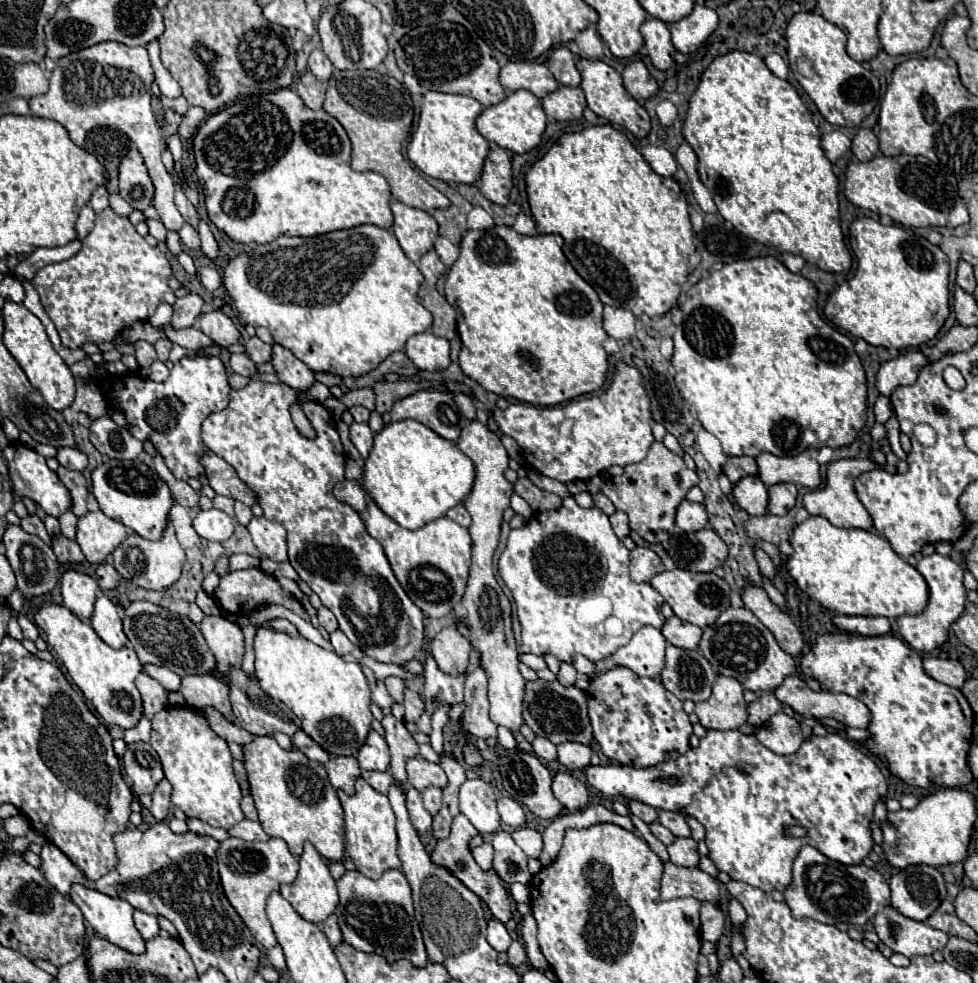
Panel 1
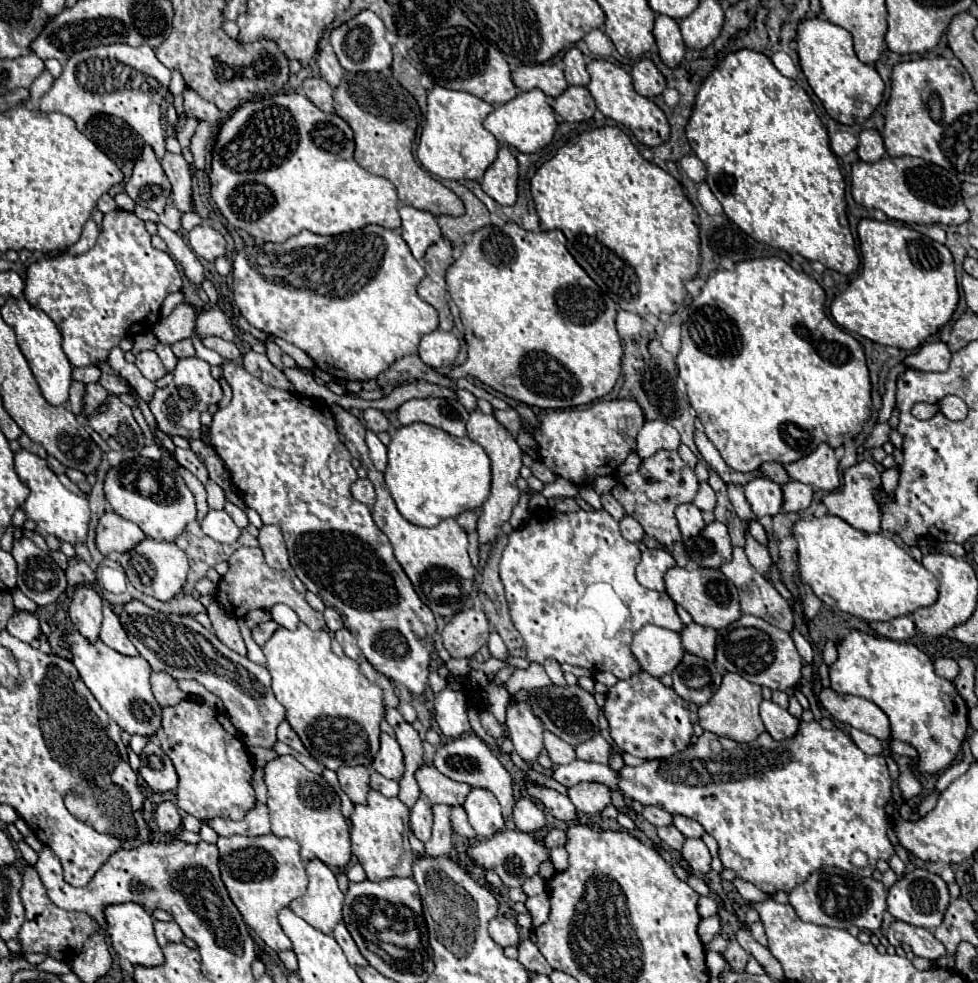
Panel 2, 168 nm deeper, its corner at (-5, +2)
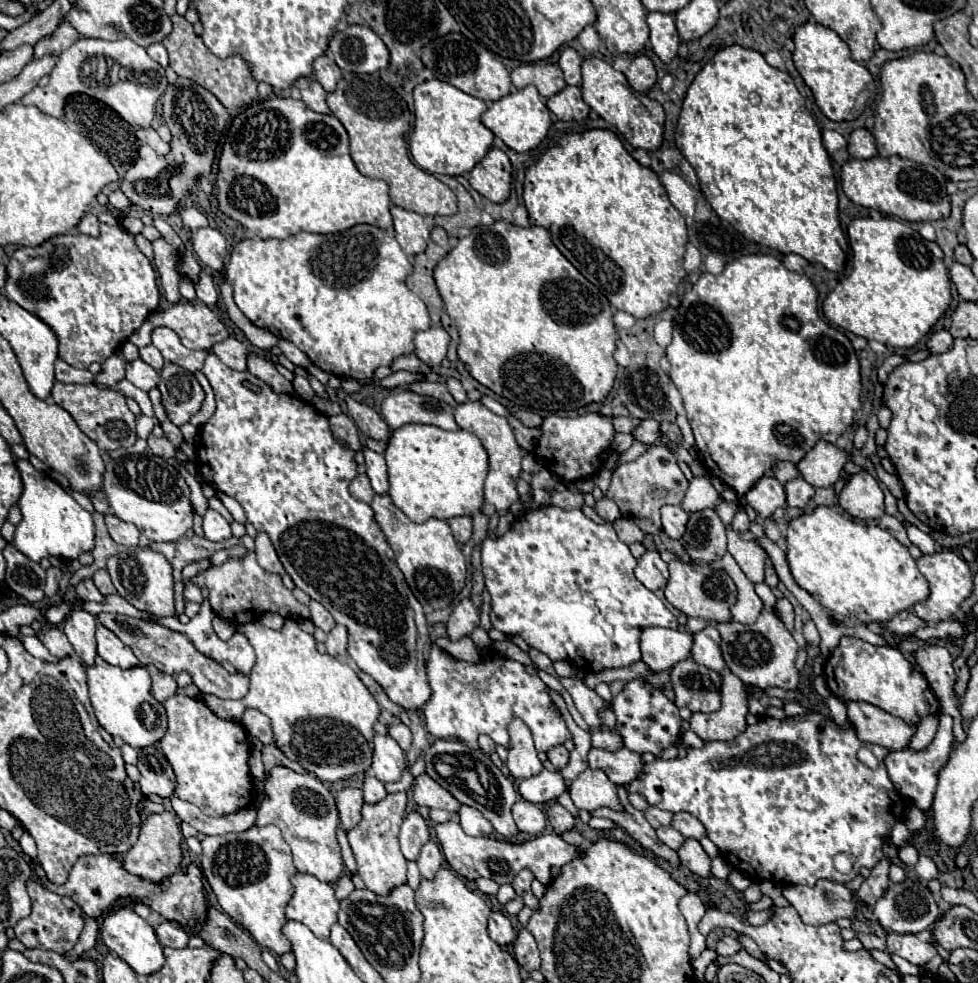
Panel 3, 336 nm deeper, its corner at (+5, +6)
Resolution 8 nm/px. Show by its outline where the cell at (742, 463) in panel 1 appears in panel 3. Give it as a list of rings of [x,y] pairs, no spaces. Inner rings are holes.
[[[777,462],[773,466],[773,472],[775,472],[775,478],[781,482],[781,484],[787,484],[791,480],[795,480],[799,474],[797,474],[797,464],[793,462]]]

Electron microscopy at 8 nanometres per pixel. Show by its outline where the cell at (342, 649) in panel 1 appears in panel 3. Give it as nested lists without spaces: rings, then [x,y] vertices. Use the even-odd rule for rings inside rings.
[[[337,624],[331,632],[329,632],[329,638],[325,642],[327,646],[327,652],[331,656],[337,656],[337,658],[345,658],[347,656],[347,628]]]

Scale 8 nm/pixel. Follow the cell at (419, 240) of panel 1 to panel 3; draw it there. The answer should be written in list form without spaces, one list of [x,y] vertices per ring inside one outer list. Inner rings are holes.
[[[391,206],[391,216],[395,224],[395,238],[407,256],[417,256],[427,248],[429,226],[421,214],[409,212],[399,206]]]

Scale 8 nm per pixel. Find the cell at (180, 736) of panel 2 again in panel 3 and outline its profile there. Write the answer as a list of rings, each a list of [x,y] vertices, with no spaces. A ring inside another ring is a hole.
[[[175,694],[165,702],[169,728],[159,748],[177,776],[175,796],[201,808],[207,816],[225,816],[251,806],[253,778],[249,774],[249,736],[239,722],[217,718],[201,700]]]

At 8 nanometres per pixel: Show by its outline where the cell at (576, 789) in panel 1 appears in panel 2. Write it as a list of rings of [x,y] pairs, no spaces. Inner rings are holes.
[[[581,782],[567,792],[573,806],[583,814],[595,814],[601,812],[605,806],[611,804],[609,788],[597,782]]]

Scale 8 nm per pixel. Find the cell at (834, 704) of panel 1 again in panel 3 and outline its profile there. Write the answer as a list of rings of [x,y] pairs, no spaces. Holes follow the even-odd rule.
[[[847,702],[847,714],[863,742],[879,744],[889,750],[907,750],[915,734],[915,724],[907,724],[867,702]]]

